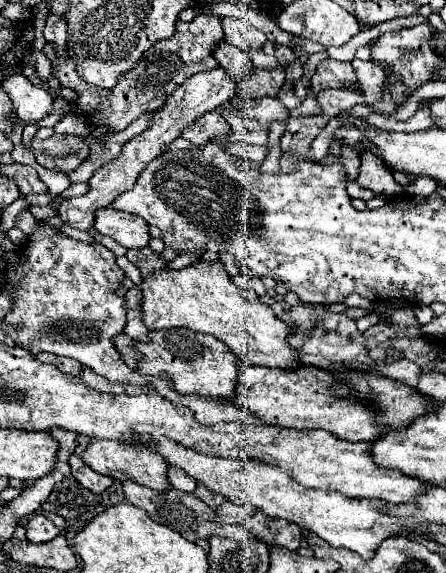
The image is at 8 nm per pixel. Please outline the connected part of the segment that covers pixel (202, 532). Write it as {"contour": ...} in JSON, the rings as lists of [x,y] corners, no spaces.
{"contour":[[[123,481],[123,491],[125,491],[125,497],[131,505],[135,507],[141,507],[153,521],[157,523],[163,523],[167,525],[169,529],[181,533],[187,541],[199,541],[199,539],[209,539],[213,535],[219,535],[219,537],[233,537],[233,539],[239,539],[239,541],[255,541],[257,537],[241,527],[241,525],[227,525],[223,523],[215,511],[211,511],[209,505],[205,505],[197,495],[193,493],[183,493],[175,487],[169,489],[169,493],[153,493],[153,489],[145,489],[143,485],[137,485],[133,481]]]}

